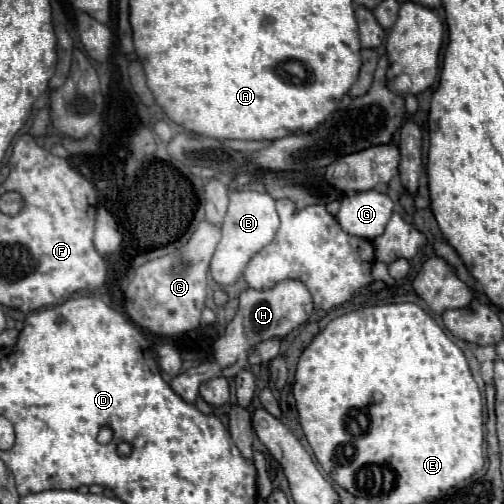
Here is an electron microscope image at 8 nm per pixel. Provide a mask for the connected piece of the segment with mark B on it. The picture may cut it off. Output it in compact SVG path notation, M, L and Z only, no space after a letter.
M237 190L229 194L229 210L223 220L223 236L215 248L215 254L211 258L211 278L219 286L231 286L235 284L249 260L267 246L279 228L279 216L275 210L275 200L257 190Z

